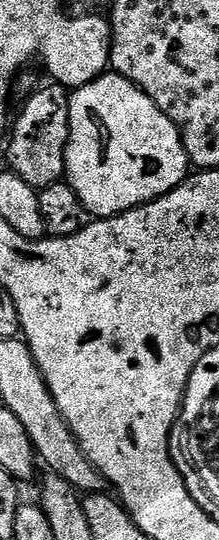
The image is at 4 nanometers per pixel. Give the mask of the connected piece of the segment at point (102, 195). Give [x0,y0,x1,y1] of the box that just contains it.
[64,73,191,219]

